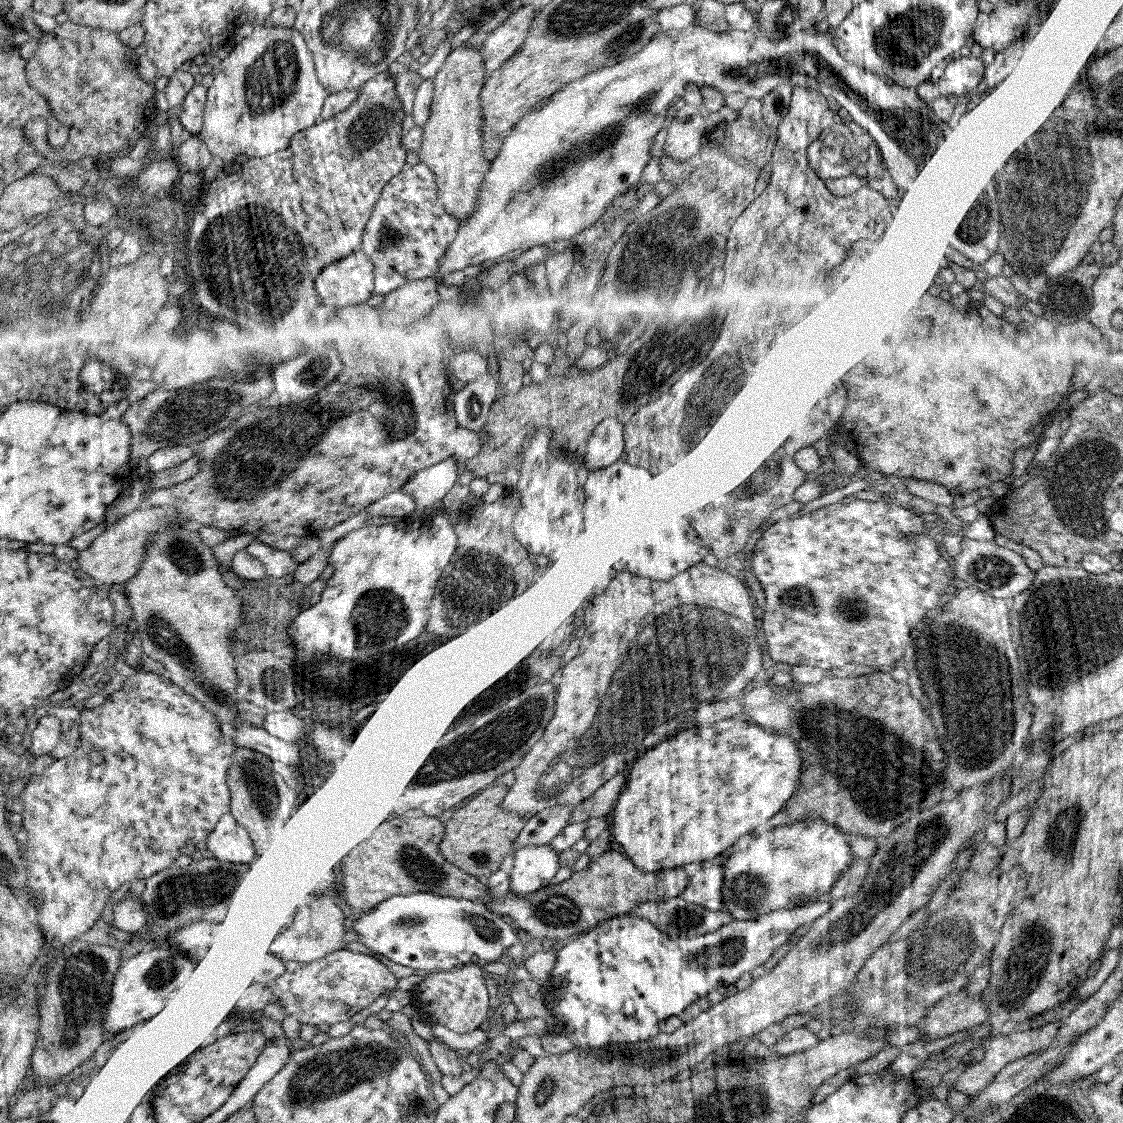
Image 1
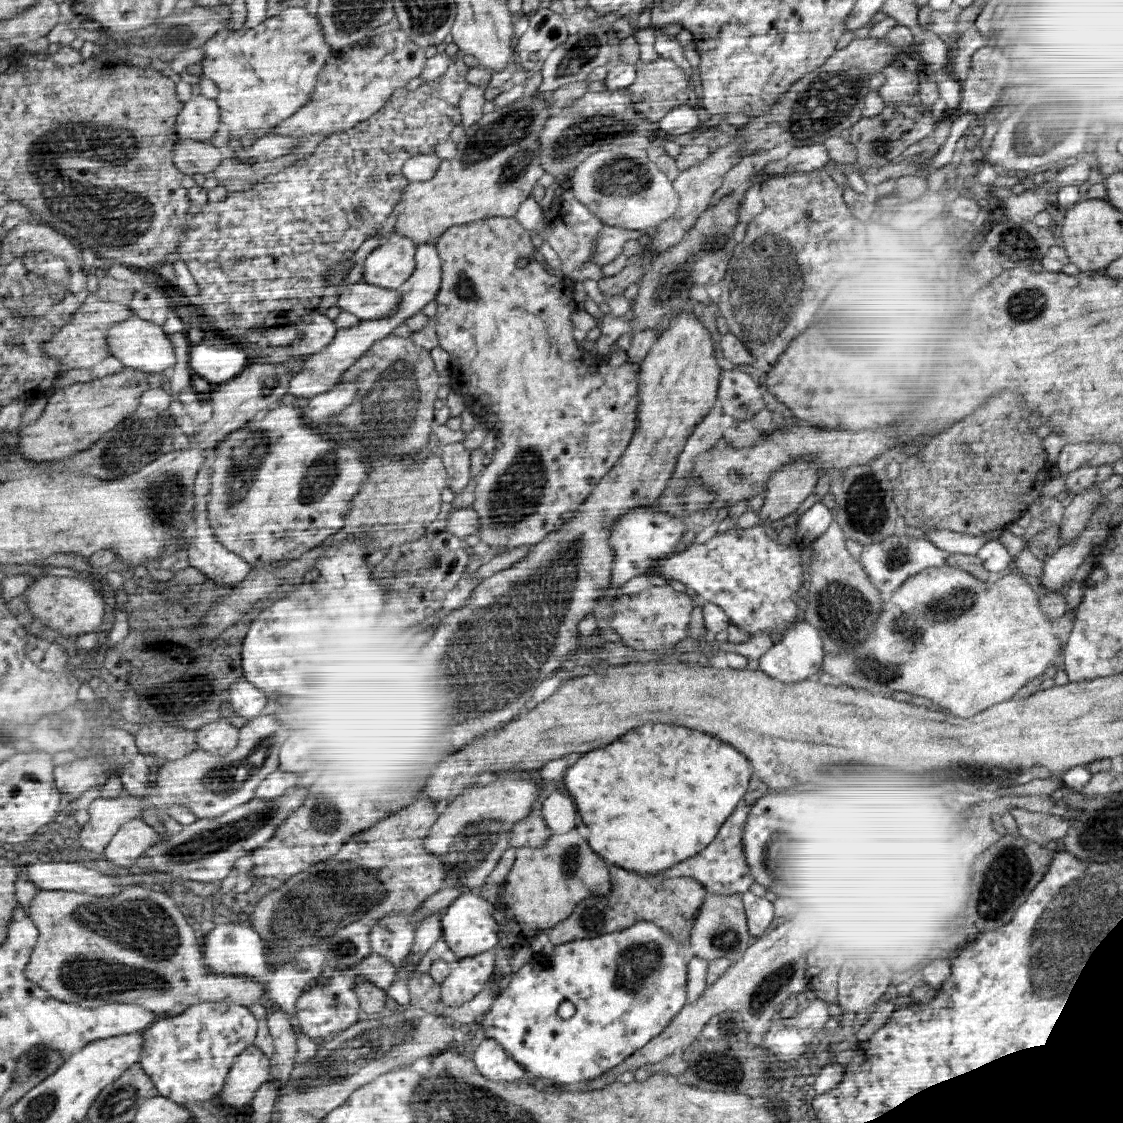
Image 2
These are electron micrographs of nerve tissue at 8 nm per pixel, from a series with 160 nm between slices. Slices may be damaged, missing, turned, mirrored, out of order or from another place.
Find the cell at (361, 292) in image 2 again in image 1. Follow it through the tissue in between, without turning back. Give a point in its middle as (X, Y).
(573, 158)

